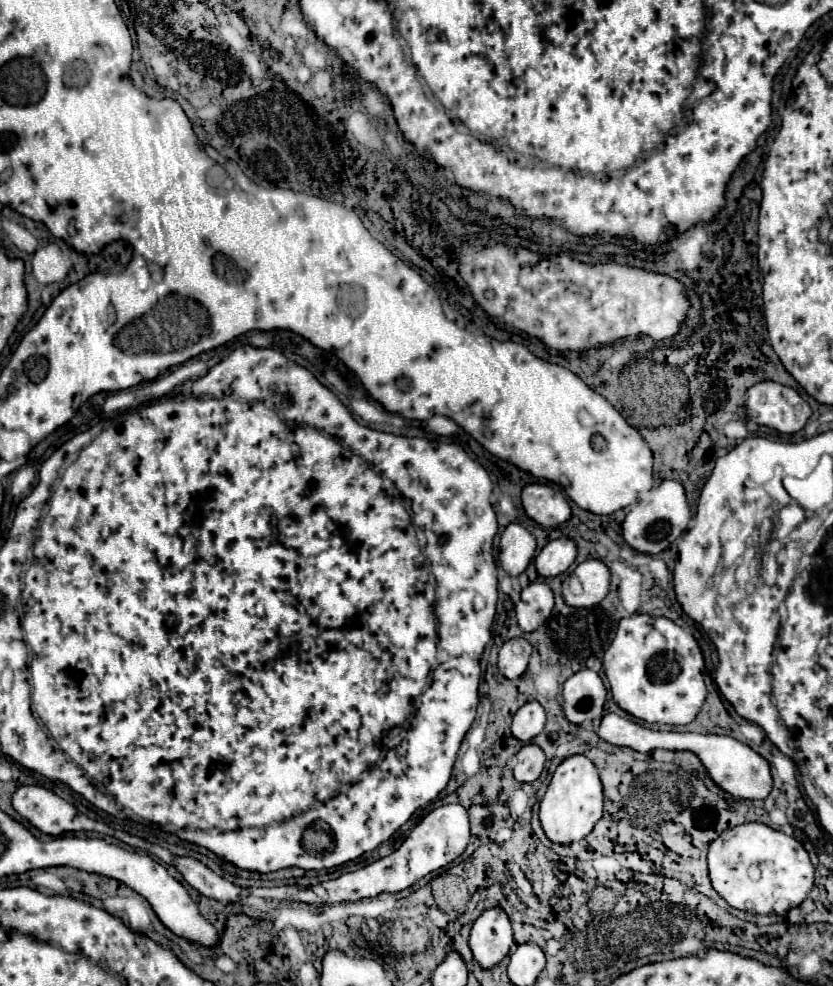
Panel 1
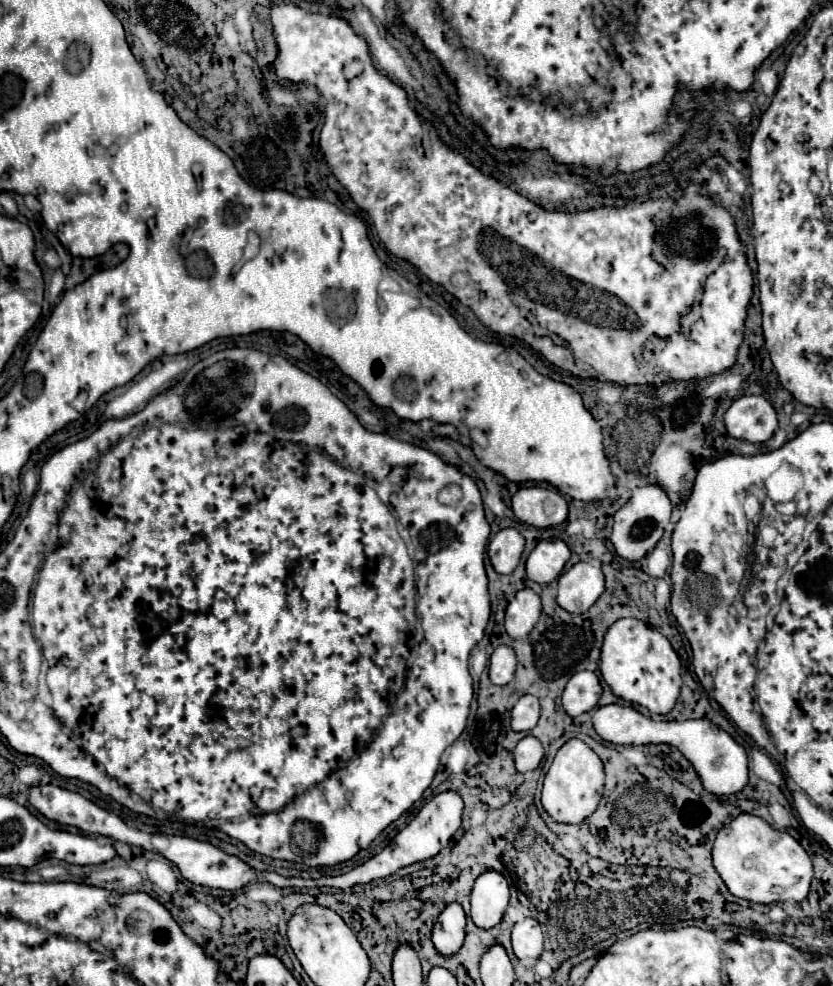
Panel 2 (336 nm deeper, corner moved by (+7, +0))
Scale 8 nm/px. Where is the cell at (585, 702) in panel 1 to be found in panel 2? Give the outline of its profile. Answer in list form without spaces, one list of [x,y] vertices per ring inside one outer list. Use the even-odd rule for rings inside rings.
[[[579,671],[575,673],[563,691],[563,709],[567,715],[577,717],[593,707],[597,707],[597,701],[601,697],[603,689],[599,683],[599,677],[593,671]]]

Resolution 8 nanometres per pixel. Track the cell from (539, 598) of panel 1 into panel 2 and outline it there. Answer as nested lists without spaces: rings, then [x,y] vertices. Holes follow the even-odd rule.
[[[521,589],[505,609],[505,630],[511,639],[525,639],[541,615],[541,599],[531,589]]]

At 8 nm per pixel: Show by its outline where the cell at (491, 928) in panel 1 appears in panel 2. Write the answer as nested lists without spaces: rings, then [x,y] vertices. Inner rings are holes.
[[[487,869],[481,873],[471,891],[471,917],[473,923],[481,929],[495,927],[509,903],[509,885],[507,879],[495,871]]]

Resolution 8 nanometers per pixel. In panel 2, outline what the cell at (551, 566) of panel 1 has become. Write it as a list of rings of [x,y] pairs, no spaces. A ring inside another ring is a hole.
[[[561,539],[539,541],[537,547],[527,557],[527,577],[537,583],[551,583],[559,577],[565,563],[569,561],[571,551]]]

